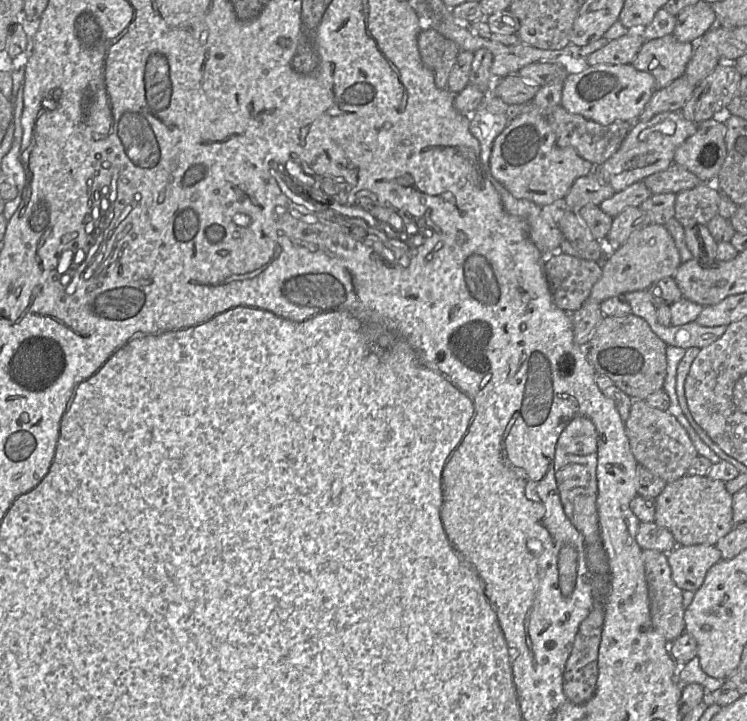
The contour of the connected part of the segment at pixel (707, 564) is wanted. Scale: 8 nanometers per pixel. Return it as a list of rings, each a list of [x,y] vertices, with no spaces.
[[[715,545],[676,546],[667,555],[677,587],[694,593],[702,586],[710,568],[722,560]]]

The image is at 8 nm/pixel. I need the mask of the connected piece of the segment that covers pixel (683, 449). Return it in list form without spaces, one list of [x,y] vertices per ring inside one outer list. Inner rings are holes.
[[[633,400],[625,429],[637,463],[666,483],[686,476],[688,469],[699,456],[689,434],[680,422],[668,411],[652,407],[645,400]]]

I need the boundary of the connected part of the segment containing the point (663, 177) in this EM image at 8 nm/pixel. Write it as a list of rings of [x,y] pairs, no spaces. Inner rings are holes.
[[[672,163],[666,170],[656,172],[644,180],[651,194],[675,193],[698,186],[701,180],[692,172]]]

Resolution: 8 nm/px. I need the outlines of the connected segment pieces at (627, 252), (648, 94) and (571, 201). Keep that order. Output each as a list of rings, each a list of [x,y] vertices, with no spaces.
[[[655,223],[634,231],[623,244],[605,257],[602,275],[588,297],[588,301],[597,304],[621,294],[647,290],[658,280],[674,277],[681,264],[680,253],[672,235],[664,225]]]
[[[598,64],[566,77],[560,105],[570,113],[602,125],[617,120],[636,121],[655,91],[654,77],[648,72],[635,69],[632,64]]]
[[[593,168],[588,175],[575,180],[564,199],[568,209],[578,212],[587,204],[600,206],[604,200],[612,197],[615,193],[611,185],[600,175],[594,173]]]

